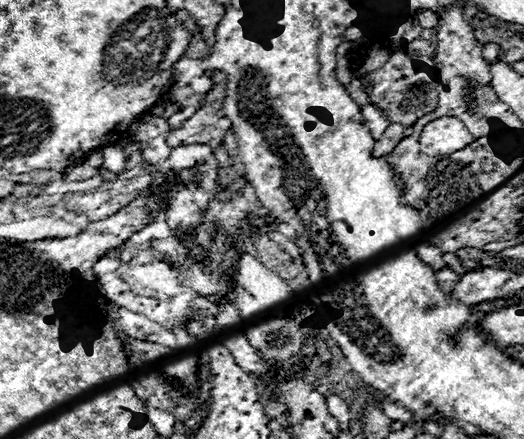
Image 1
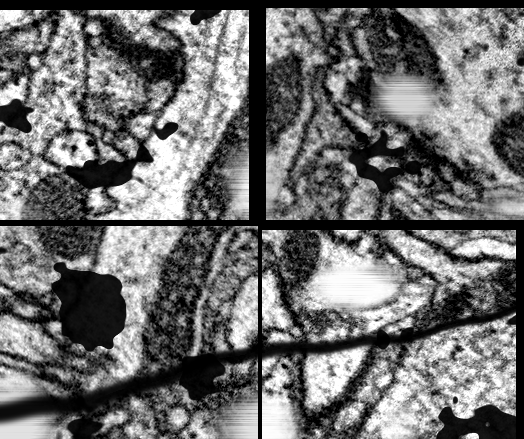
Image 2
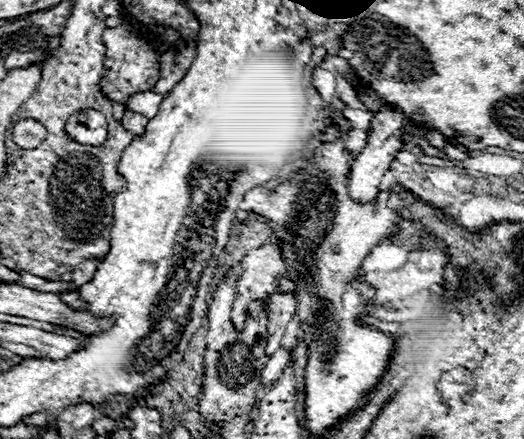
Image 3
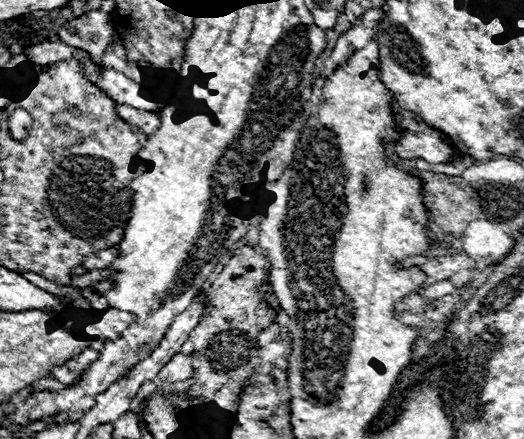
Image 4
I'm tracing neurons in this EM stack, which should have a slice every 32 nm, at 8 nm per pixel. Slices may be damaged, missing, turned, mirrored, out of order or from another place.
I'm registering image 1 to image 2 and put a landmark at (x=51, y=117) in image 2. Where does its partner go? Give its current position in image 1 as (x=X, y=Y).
(x=466, y=104)

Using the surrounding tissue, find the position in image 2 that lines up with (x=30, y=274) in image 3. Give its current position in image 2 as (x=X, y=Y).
(x=12, y=292)

